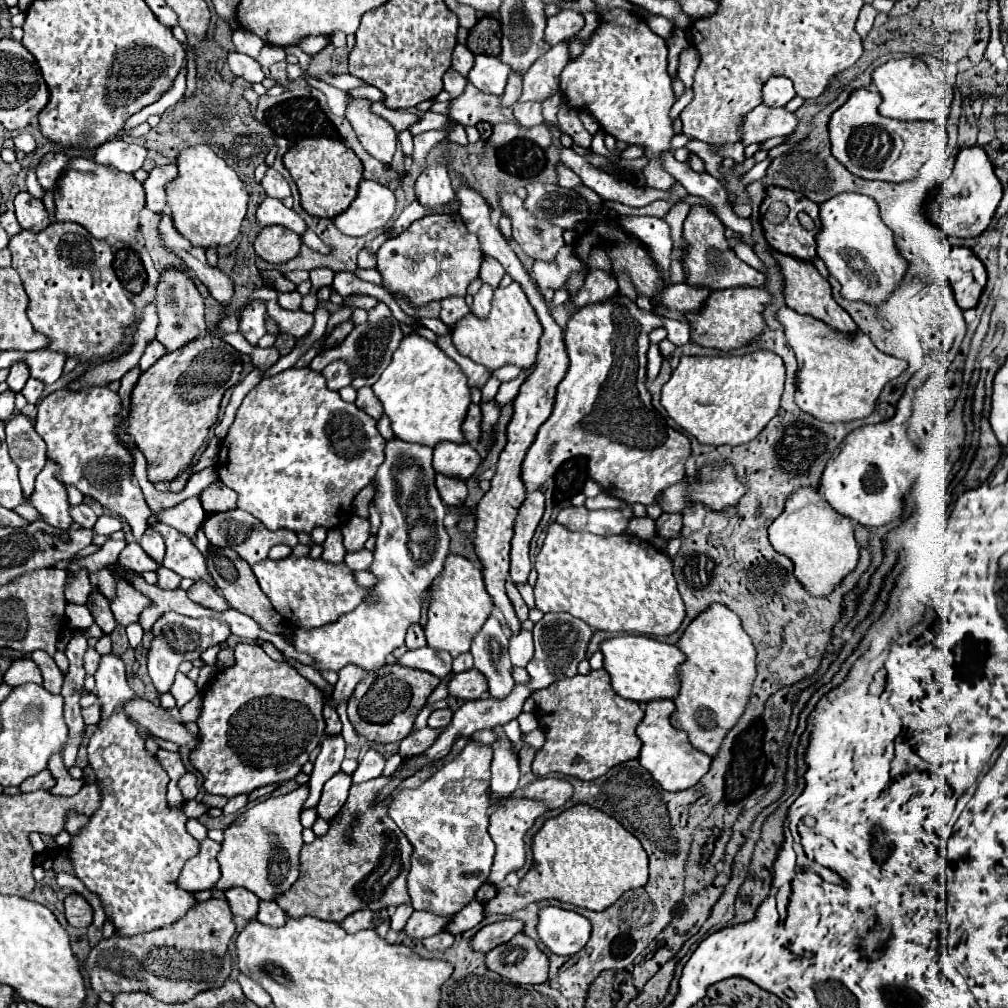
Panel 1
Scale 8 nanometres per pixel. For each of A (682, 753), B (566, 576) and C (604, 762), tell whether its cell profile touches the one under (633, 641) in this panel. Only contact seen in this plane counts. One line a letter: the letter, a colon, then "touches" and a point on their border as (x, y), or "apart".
A: touches (658, 698)
B: touches (639, 634)
C: touches (616, 692)

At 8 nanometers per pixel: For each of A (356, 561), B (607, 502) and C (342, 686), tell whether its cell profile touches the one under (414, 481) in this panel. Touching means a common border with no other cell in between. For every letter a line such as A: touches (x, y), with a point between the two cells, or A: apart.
A: touches (372, 560)
B: apart
C: touches (354, 665)

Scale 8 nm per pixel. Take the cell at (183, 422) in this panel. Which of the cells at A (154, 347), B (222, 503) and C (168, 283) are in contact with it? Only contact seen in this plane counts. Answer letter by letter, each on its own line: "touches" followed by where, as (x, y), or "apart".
A: touches (154, 362)
B: apart
C: touches (186, 342)

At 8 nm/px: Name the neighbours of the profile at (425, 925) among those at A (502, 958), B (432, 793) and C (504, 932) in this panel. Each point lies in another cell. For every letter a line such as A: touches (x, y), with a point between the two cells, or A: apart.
A: apart
B: touches (432, 912)
C: apart

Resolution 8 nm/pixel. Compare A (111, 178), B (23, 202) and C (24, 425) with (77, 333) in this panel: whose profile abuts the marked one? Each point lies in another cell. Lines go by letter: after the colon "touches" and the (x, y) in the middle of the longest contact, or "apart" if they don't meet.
A: touches (86, 229)
B: touches (37, 232)
C: apart

